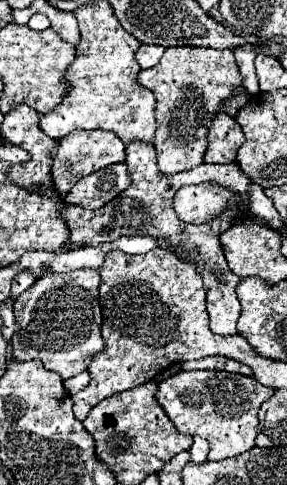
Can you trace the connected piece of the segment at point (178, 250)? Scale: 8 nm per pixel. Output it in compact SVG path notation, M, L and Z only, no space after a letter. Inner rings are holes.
M128 143L126 145L126 165L128 175L132 179L132 185L122 191L114 201L110 201L106 207L98 211L88 211L76 205L68 205L64 211L64 221L70 227L70 245L72 247L94 247L106 241L116 241L124 235L152 235L152 237L164 237L158 239L158 247L174 251L178 259L190 261L196 265L206 291L206 309L210 315L210 329L218 335L236 335L236 321L240 317L240 301L236 299L236 285L240 281L238 275L234 275L224 259L224 253L220 249L220 233L224 229L230 229L241 215L249 214L250 199L248 177L238 169L236 163L230 165L210 165L202 163L190 171L182 171L172 177L166 177L160 173L156 165L156 153L152 145L144 143ZM202 181L214 181L226 189L232 189L240 196L240 207L242 209L227 209L208 225L190 225L180 221L174 215L172 209L172 195L184 187L184 183L202 183Z

